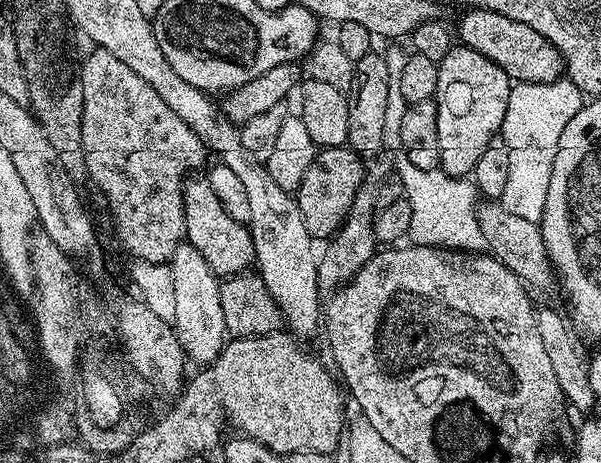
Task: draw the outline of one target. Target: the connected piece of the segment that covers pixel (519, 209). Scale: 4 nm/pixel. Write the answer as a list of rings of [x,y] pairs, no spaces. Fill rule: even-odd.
[[[569,79],[550,83],[524,82],[511,88],[508,95],[508,111],[504,111],[504,123],[500,130],[500,135],[508,147],[508,183],[500,199],[504,211],[512,211],[512,215],[517,215],[519,219],[541,222],[544,203],[548,199],[548,183],[552,183],[552,163],[556,163],[556,151],[560,148],[560,135],[564,135],[564,127],[572,123],[583,104],[584,94]]]

